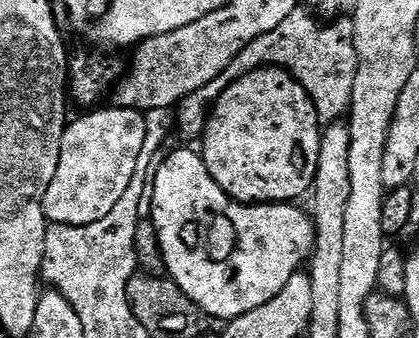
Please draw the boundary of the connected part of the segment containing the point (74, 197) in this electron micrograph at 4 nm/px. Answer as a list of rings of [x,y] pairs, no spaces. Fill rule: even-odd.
[[[97,107],[86,117],[78,121],[70,120],[65,127],[59,167],[55,171],[55,179],[51,179],[51,187],[47,187],[47,195],[43,199],[43,211],[46,222],[54,225],[90,225],[99,223],[99,219],[107,219],[111,211],[115,211],[115,203],[123,201],[127,187],[131,187],[131,179],[135,175],[136,163],[143,148],[145,113],[139,109],[119,109],[116,107]]]

